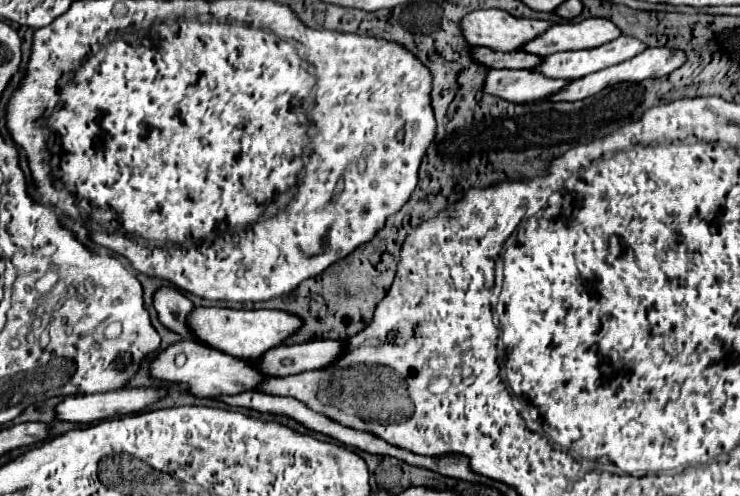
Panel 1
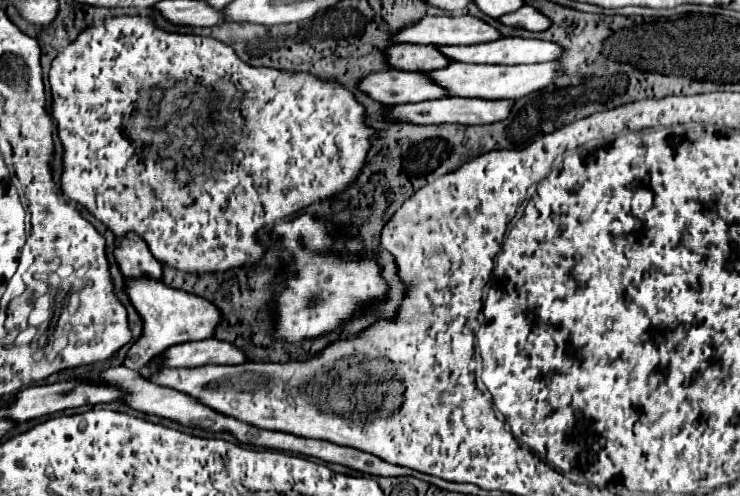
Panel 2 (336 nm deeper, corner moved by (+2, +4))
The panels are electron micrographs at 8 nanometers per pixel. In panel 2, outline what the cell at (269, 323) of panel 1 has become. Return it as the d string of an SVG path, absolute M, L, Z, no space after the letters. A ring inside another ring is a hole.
M127 278L125 292L143 320L143 332L123 360L123 366L131 370L141 370L151 358L163 354L173 344L211 338L211 328L215 328L215 322L219 322L219 312L215 310L215 306L211 306L211 302L207 302L205 298L195 298L193 294L181 290L171 290L161 280Z

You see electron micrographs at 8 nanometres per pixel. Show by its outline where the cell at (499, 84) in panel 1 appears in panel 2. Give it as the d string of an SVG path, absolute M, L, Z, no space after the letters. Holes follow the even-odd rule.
M387 70L365 76L357 88L365 92L369 98L393 106L407 102L423 102L431 98L445 96L435 84L425 82L425 74L421 72L403 72L403 70Z

